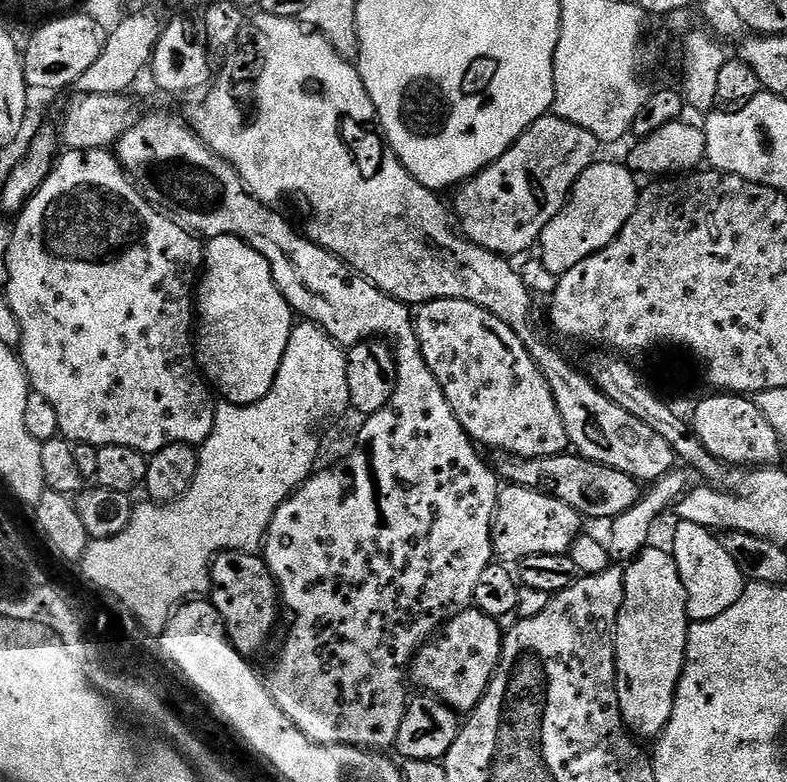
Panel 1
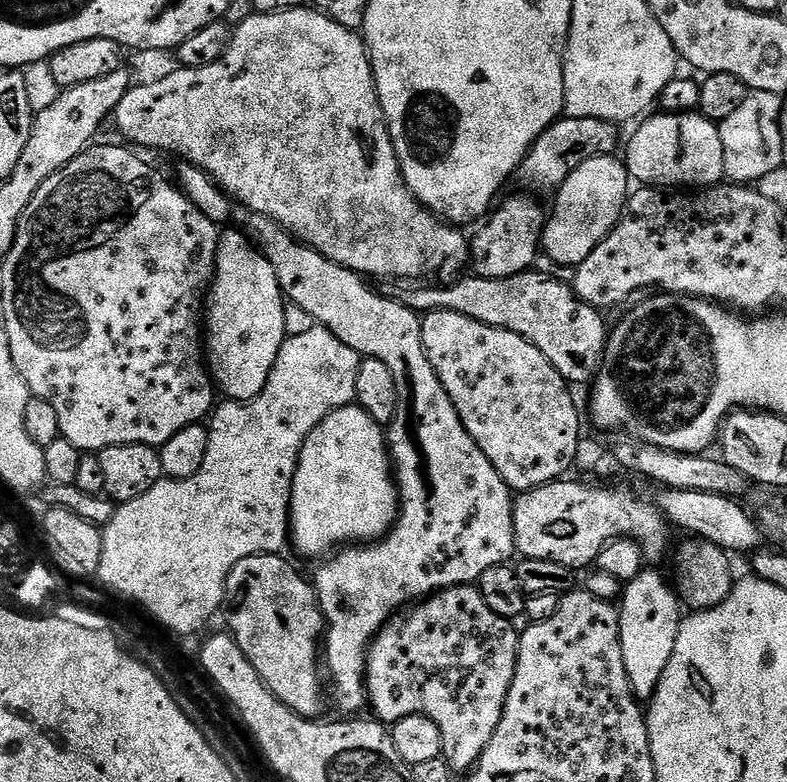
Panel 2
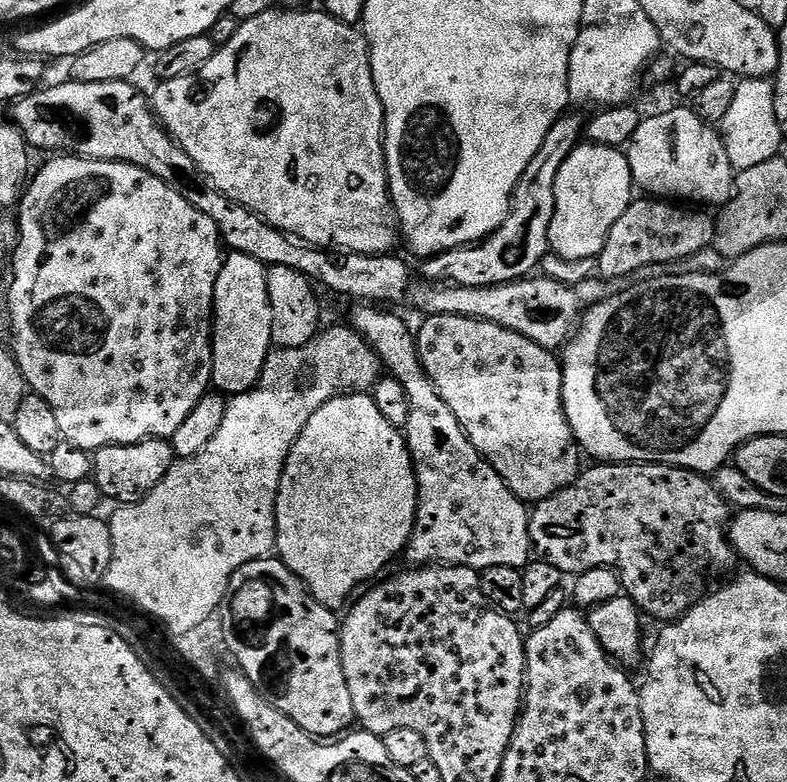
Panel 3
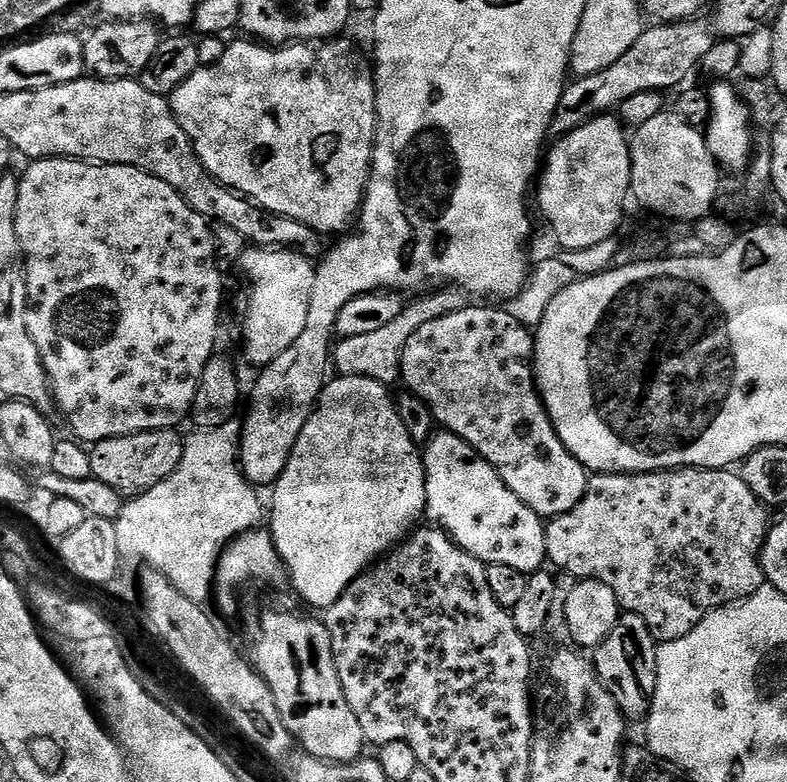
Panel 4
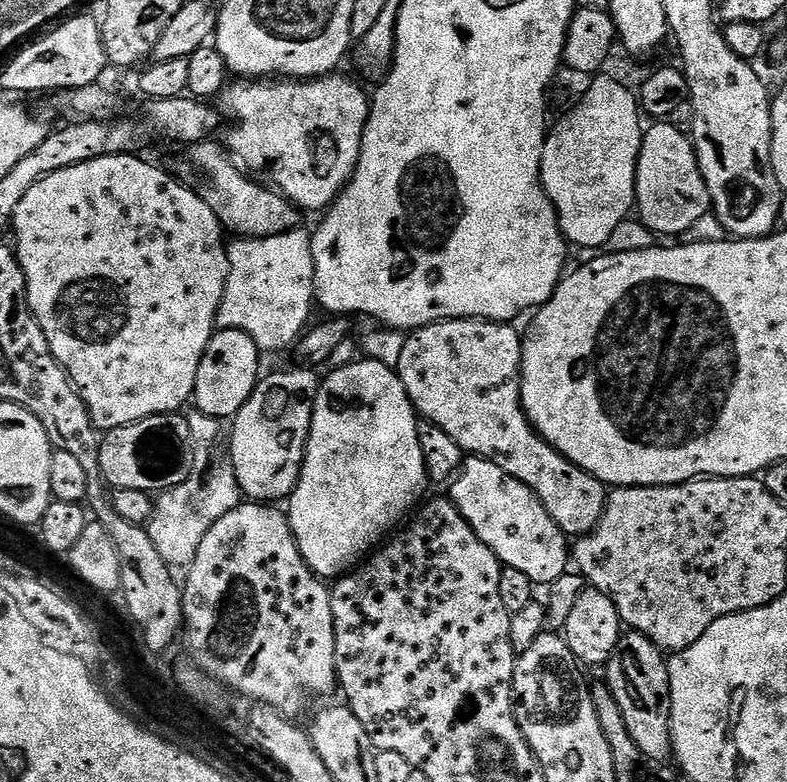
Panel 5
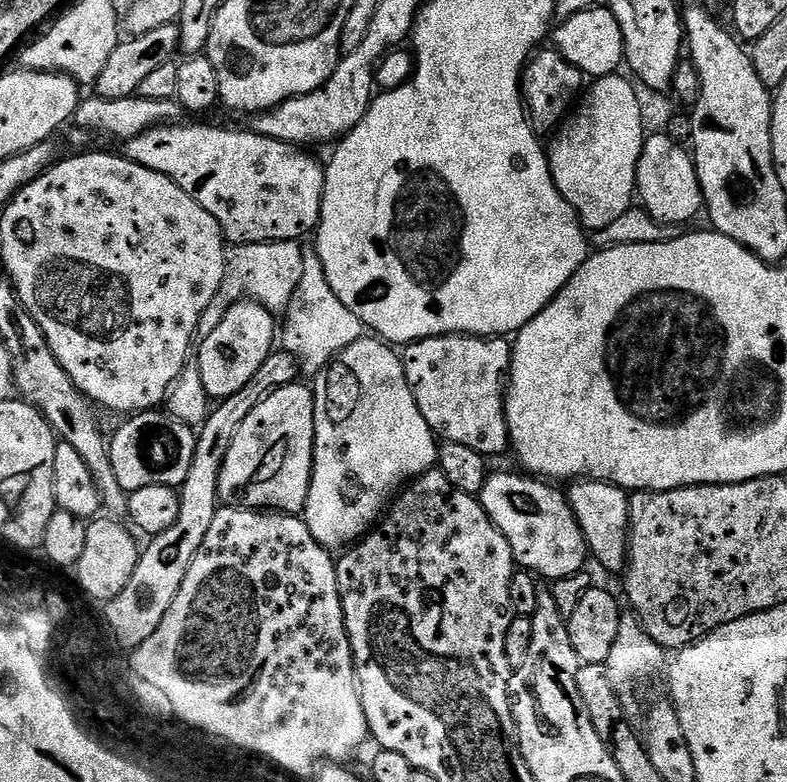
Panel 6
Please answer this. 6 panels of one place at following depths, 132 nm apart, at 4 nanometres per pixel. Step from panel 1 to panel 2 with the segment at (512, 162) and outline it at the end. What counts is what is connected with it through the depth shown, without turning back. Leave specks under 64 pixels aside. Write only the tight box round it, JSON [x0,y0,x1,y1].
[518,118,620,190]

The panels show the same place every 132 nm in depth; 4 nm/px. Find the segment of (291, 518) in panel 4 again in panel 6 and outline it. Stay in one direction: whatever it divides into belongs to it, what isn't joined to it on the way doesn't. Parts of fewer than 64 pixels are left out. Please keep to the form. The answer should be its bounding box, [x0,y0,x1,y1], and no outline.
[302,338,438,549]

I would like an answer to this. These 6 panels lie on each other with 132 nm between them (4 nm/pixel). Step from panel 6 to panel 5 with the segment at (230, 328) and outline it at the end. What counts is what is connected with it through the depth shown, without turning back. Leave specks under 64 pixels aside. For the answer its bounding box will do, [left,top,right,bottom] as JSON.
[192,330,261,422]

